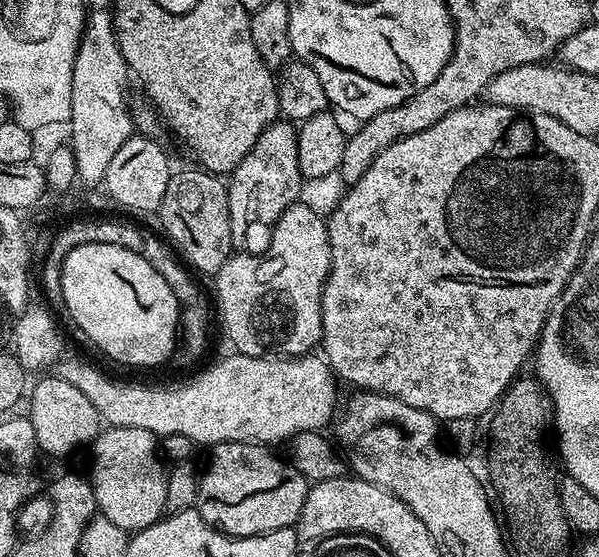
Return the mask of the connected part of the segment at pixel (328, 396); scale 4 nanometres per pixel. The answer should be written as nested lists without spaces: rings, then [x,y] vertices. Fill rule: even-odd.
[[[239,352],[229,355],[205,370],[197,369],[193,378],[173,386],[119,382],[84,362],[66,363],[62,377],[94,404],[108,426],[146,428],[146,432],[161,439],[186,436],[197,447],[211,448],[226,442],[275,446],[304,431],[321,431],[333,418],[338,382],[323,357]]]

